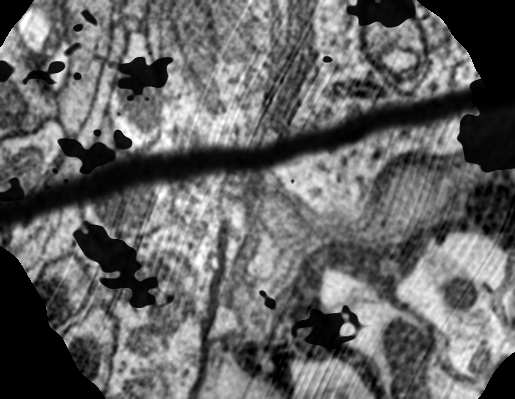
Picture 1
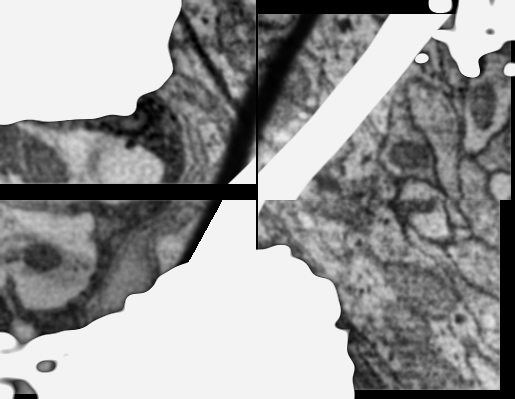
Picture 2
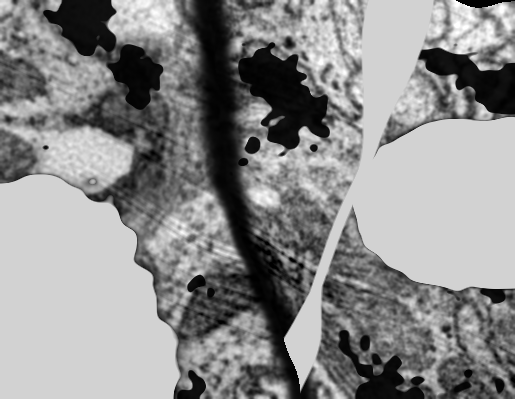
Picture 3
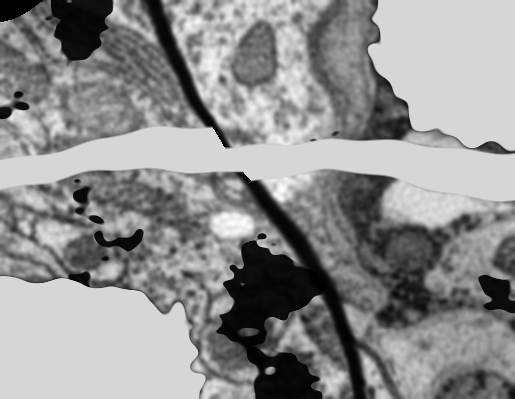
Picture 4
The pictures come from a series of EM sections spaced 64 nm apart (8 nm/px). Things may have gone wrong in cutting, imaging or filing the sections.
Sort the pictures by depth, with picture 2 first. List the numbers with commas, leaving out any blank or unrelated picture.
2, 1, 4, 3

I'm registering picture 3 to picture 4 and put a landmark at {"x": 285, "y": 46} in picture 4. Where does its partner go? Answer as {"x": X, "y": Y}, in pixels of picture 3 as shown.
{"x": 184, "y": 300}

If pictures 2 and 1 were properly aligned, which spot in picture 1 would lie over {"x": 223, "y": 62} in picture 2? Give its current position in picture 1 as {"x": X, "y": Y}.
{"x": 198, "y": 291}

